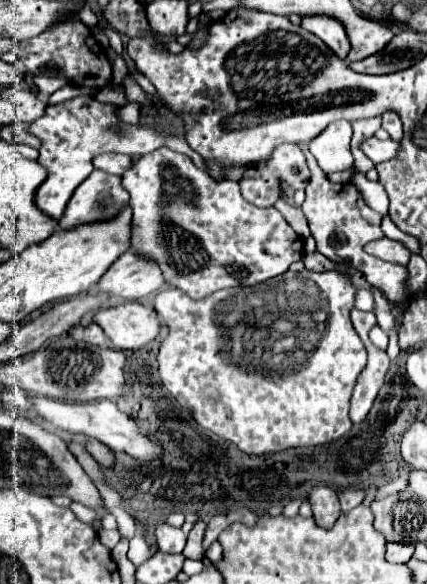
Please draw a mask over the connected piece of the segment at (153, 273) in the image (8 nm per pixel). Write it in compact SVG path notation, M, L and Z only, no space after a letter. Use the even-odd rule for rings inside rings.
M133 250L119 256L119 260L101 276L97 288L109 296L121 296L125 300L139 300L165 286L159 264L151 258L143 258Z

